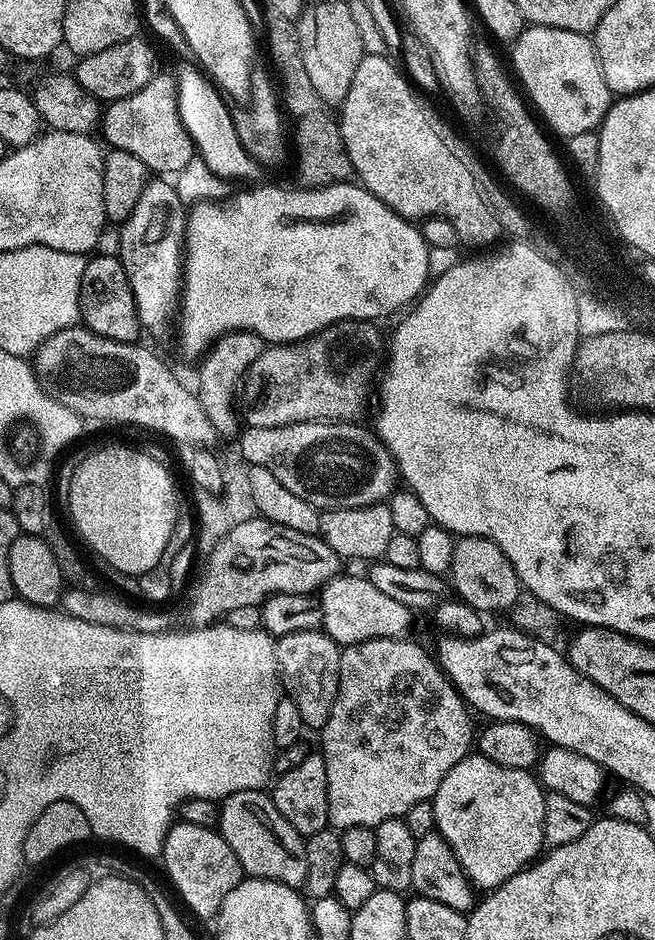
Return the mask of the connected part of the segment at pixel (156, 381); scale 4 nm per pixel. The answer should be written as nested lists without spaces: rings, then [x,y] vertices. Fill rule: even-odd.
[[[73,326],[71,328],[63,328],[58,330],[52,336],[47,336],[41,341],[38,348],[34,352],[34,371],[36,373],[36,381],[39,382],[40,387],[50,398],[54,398],[62,406],[66,406],[75,416],[88,420],[113,420],[116,424],[137,424],[140,428],[149,428],[152,432],[161,432],[164,436],[169,436],[172,440],[177,440],[177,445],[205,445],[212,446],[218,440],[214,426],[210,426],[210,418],[206,418],[206,410],[202,410],[202,402],[199,395],[195,391],[192,392],[175,376],[174,373],[168,369],[168,364],[160,356],[155,356],[148,348],[143,348],[143,343],[137,342],[134,344],[123,344],[122,342],[114,342],[102,338],[98,334],[94,334],[88,328],[83,326]]]

